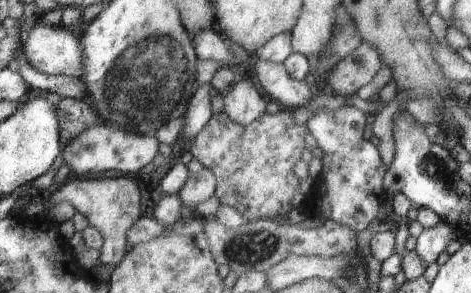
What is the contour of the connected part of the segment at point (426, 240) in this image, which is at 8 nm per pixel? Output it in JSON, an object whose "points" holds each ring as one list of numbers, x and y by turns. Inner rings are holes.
{"points":[[444,220,430,228,425,228,417,238,415,252,423,262,423,266,430,266,440,258,440,254,455,240,453,228]]}

